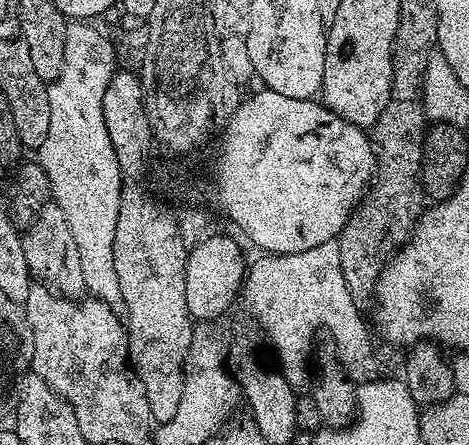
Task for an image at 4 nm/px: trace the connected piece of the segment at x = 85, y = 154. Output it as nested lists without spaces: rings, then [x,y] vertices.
[[[72,19],[66,27],[66,51],[62,71],[56,81],[48,85],[50,99],[50,131],[46,143],[38,151],[38,164],[46,171],[50,197],[55,205],[62,207],[66,223],[70,223],[70,232],[74,234],[74,244],[78,246],[78,255],[82,259],[82,279],[85,290],[95,300],[105,301],[116,307],[121,304],[118,287],[118,271],[114,271],[114,227],[118,223],[120,210],[120,192],[122,175],[118,167],[118,155],[114,153],[114,143],[106,131],[106,119],[102,111],[102,99],[106,87],[110,87],[112,74],[117,72],[116,49],[108,42],[104,33],[95,29],[95,24],[84,19]]]

